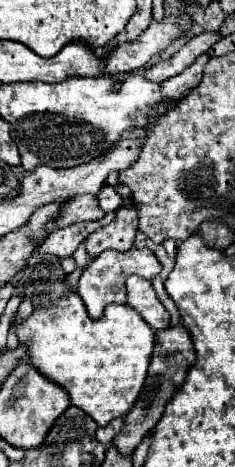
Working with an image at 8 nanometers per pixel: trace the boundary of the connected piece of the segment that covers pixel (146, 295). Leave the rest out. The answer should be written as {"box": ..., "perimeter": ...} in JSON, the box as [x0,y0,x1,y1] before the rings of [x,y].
{"box":[126,276,170,330],"perimeter":[[[130,276],[126,280],[126,290],[128,290],[128,304],[142,314],[142,318],[154,328],[154,330],[164,330],[170,326],[170,314],[166,314],[166,308],[154,294],[152,282]]]}

